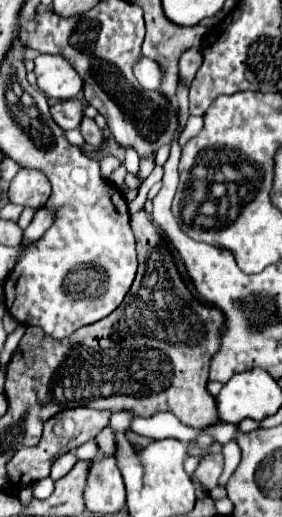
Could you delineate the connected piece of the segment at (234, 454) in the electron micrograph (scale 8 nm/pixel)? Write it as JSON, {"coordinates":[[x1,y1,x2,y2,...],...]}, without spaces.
{"coordinates":[[231,439,231,441,223,447,223,455,225,455,225,469,223,469,221,477,219,477,219,485,221,485,221,487,227,485,229,477,233,475,233,471,235,471,237,465,239,465,239,459,241,459,241,449,239,449,239,445,237,445,235,439]]}

